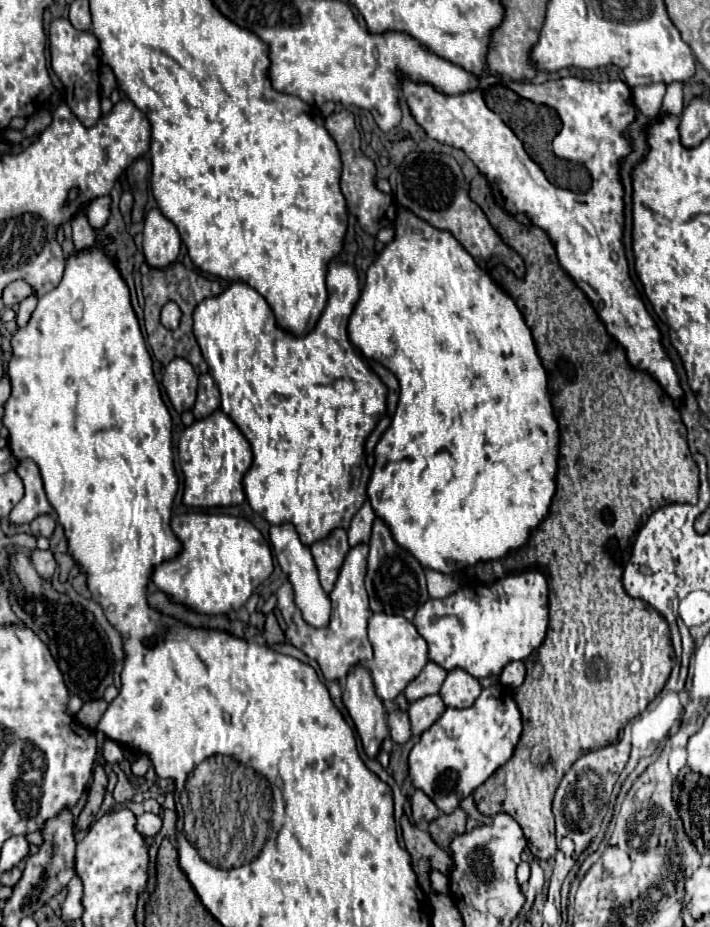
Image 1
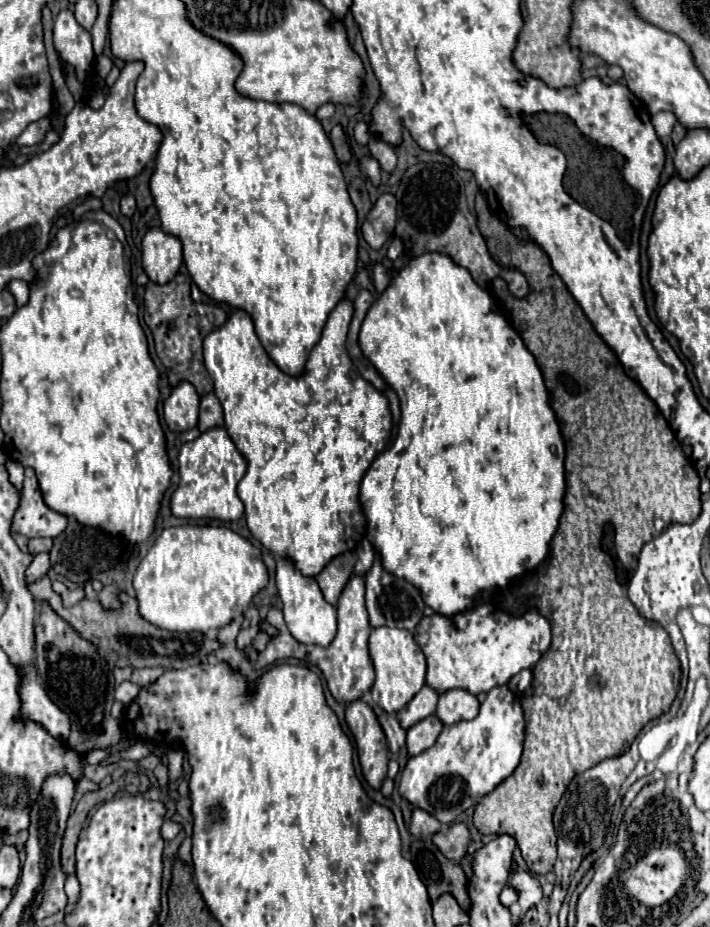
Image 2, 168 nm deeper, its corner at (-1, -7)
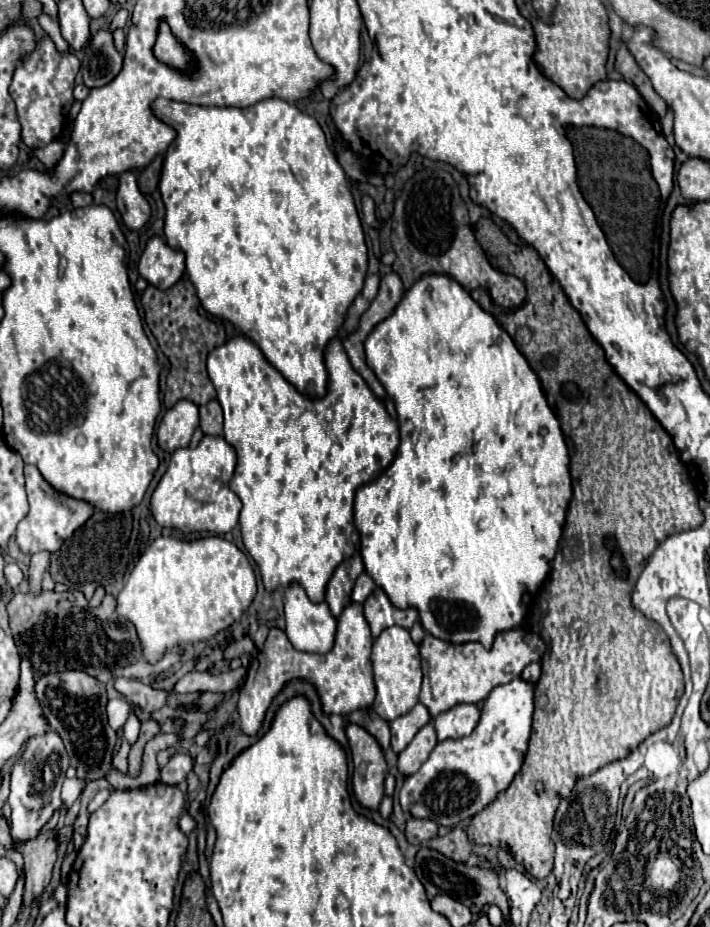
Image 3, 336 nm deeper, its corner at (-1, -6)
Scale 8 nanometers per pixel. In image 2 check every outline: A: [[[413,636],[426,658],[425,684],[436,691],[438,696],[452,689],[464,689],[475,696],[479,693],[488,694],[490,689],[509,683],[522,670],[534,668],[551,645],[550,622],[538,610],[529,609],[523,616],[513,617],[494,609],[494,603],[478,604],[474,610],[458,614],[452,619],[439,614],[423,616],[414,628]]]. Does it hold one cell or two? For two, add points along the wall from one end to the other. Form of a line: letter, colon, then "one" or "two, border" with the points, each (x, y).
A: one

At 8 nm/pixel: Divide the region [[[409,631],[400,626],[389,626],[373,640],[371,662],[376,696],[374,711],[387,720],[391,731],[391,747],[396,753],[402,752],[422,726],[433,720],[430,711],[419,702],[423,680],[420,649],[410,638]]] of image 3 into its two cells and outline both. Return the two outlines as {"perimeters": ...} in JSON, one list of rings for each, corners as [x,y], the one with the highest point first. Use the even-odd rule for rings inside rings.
{"perimeters":[[[[389,626],[373,640],[371,662],[376,696],[372,707],[388,723],[410,712],[419,702],[423,680],[422,658],[419,646],[410,636],[409,631],[405,628]]],[[[420,702],[410,712],[391,720],[389,727],[393,751],[396,753],[402,752],[414,739],[414,735],[418,733],[418,730],[431,720],[433,720],[433,716],[431,716],[430,711]]]]}

